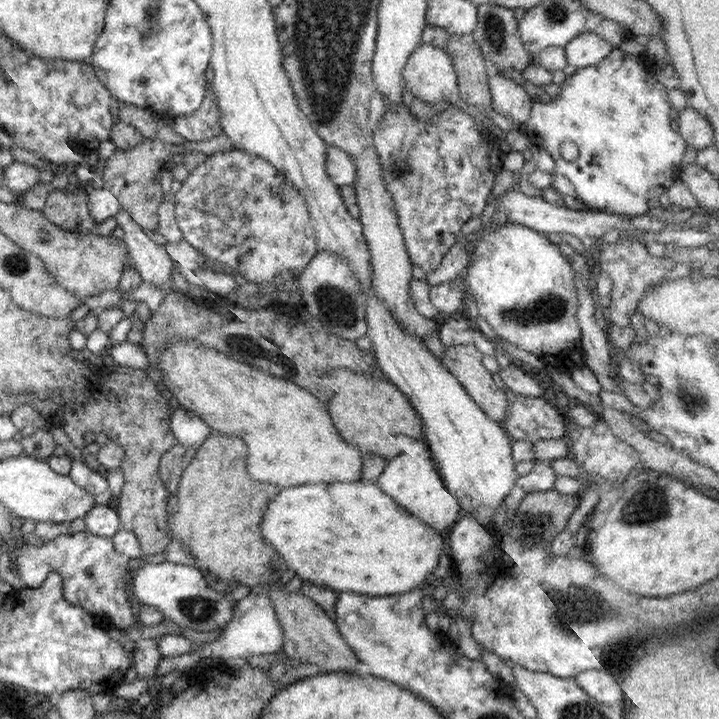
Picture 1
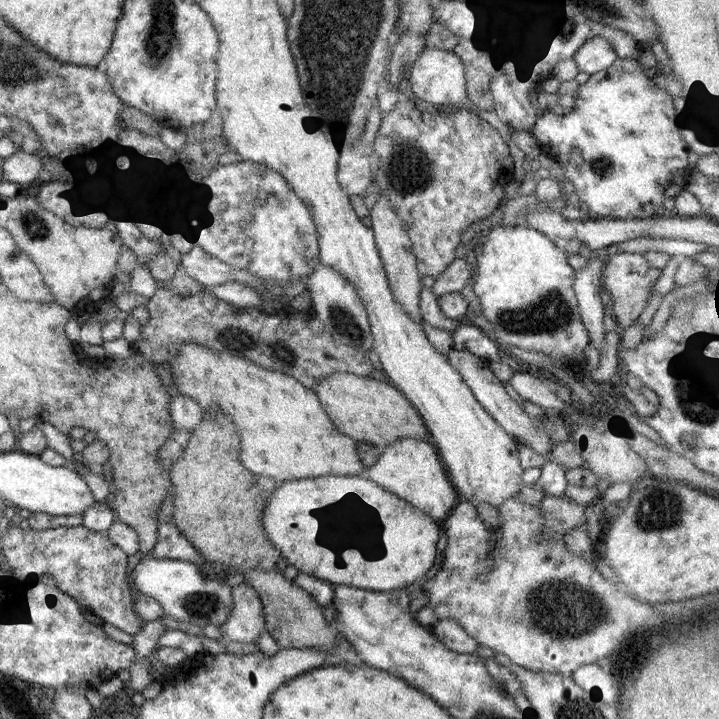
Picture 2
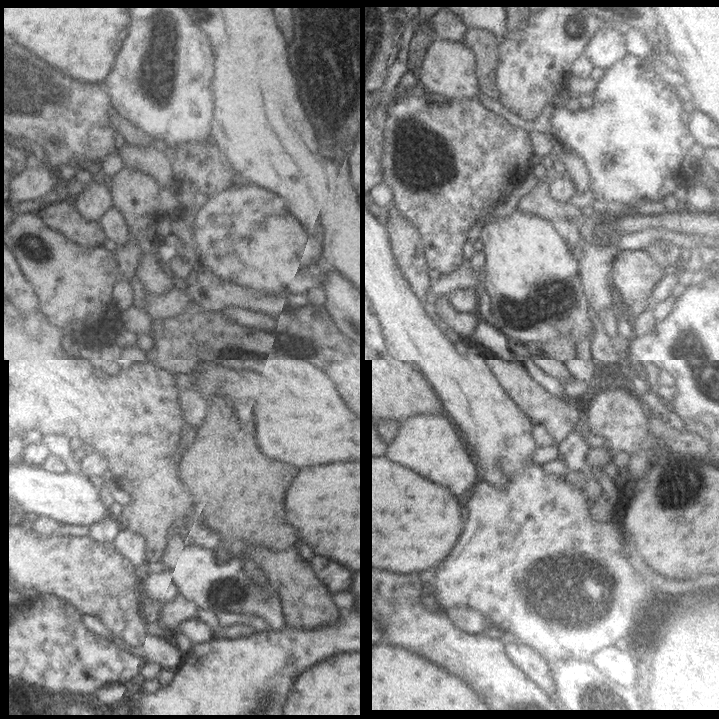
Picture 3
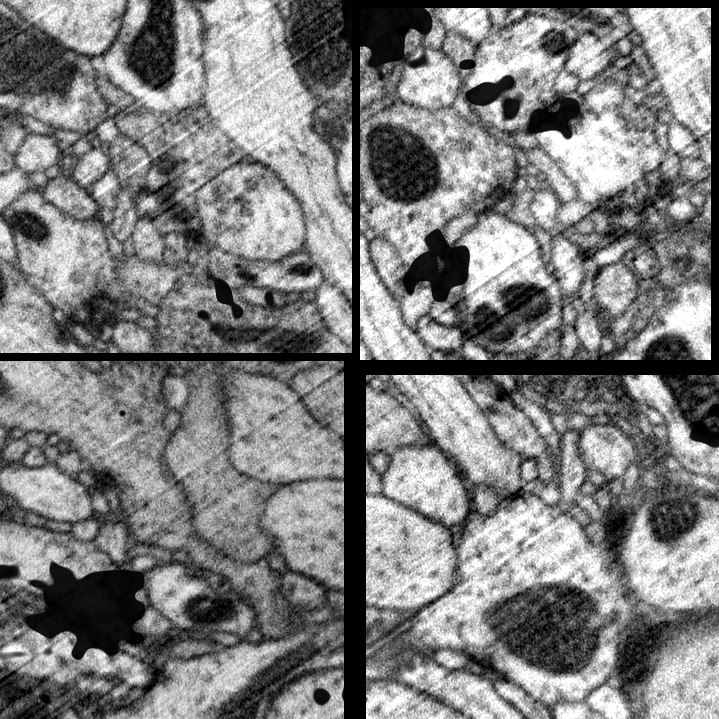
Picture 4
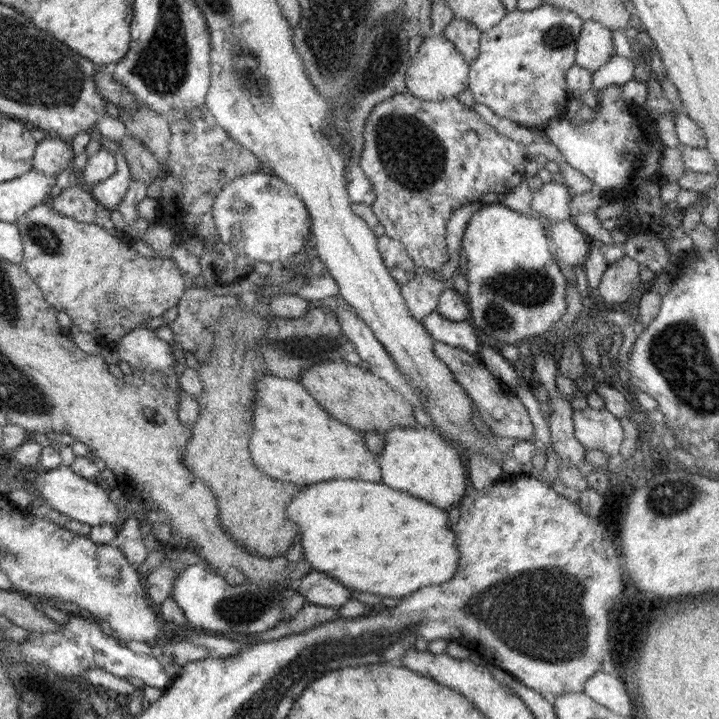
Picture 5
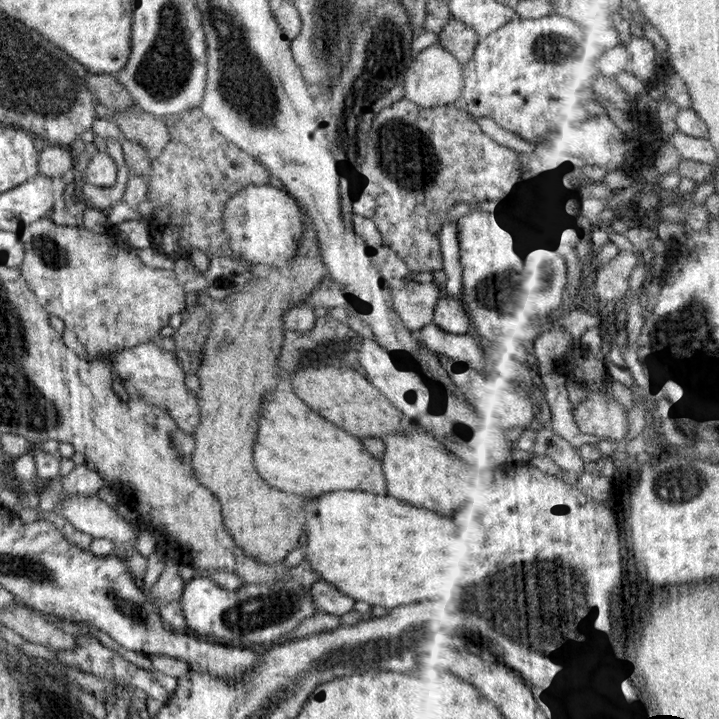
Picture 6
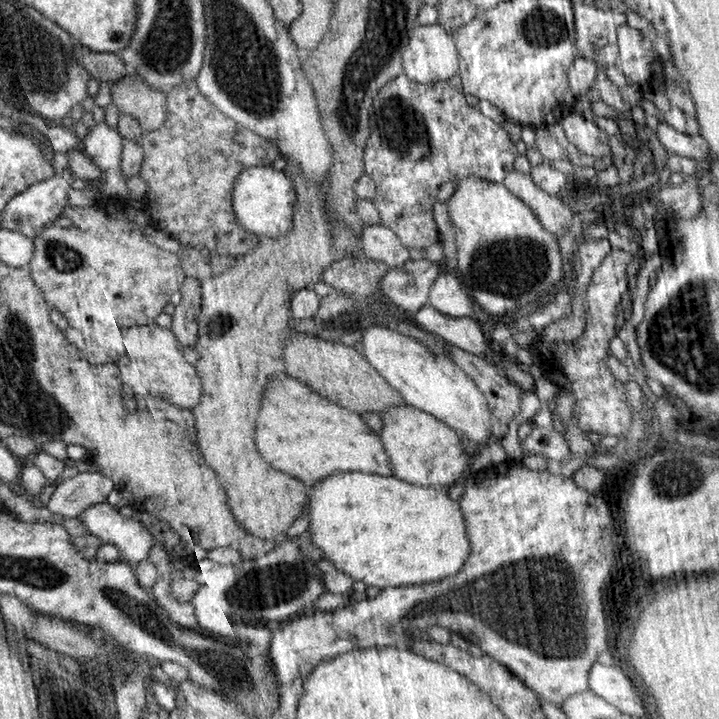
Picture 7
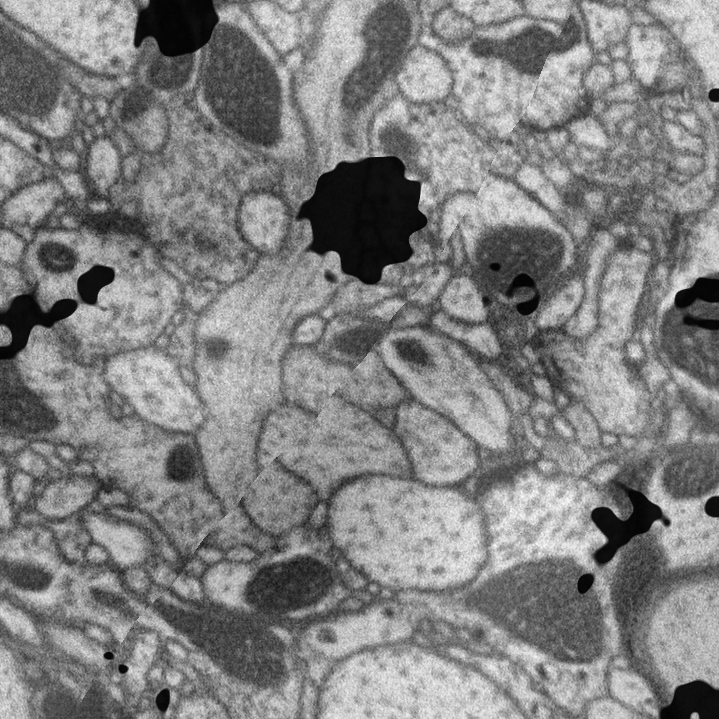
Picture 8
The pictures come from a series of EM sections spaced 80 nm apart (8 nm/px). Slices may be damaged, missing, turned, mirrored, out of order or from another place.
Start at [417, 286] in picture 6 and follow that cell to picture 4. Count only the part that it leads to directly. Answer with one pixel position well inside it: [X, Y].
[415, 304]

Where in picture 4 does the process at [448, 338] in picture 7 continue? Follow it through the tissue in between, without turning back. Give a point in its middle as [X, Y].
[447, 339]

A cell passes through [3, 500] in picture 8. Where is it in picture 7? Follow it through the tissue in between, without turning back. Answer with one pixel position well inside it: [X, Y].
[2, 463]

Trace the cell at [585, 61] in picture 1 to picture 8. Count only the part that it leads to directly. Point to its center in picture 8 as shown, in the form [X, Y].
[606, 26]

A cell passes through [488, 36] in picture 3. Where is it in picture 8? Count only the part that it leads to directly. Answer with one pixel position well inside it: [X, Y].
[452, 29]

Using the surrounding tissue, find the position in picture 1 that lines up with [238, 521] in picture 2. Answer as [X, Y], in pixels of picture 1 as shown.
[246, 529]

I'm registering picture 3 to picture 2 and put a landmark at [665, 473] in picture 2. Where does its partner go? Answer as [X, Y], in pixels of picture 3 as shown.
[682, 452]

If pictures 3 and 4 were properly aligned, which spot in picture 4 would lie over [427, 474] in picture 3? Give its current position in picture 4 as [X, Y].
[416, 510]

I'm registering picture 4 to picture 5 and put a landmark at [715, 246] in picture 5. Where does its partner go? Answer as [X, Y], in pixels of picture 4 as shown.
[706, 253]

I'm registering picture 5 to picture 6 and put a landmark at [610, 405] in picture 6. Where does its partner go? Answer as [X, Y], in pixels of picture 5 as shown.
[608, 414]

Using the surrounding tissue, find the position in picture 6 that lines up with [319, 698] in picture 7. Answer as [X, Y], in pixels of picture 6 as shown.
[322, 718]

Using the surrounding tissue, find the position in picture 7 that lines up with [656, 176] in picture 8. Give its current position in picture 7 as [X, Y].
[643, 175]

